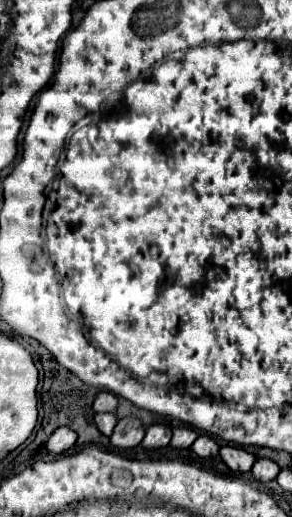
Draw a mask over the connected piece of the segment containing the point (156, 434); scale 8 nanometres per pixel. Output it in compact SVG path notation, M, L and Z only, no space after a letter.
M151 425L147 429L147 435L143 439L143 447L145 449L161 449L161 447L167 447L171 441L171 429L165 427L165 425Z

